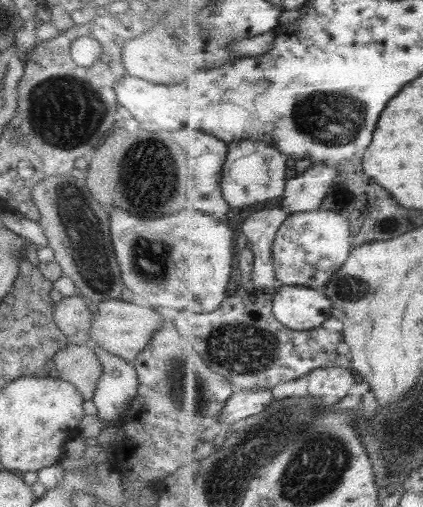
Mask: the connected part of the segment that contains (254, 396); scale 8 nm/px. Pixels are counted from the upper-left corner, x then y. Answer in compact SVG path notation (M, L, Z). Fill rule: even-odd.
M235 389L232 397L225 404L221 415L222 421L225 424L235 426L235 423L242 422L252 415L261 413L273 401L275 399L270 389L253 389L249 391Z

